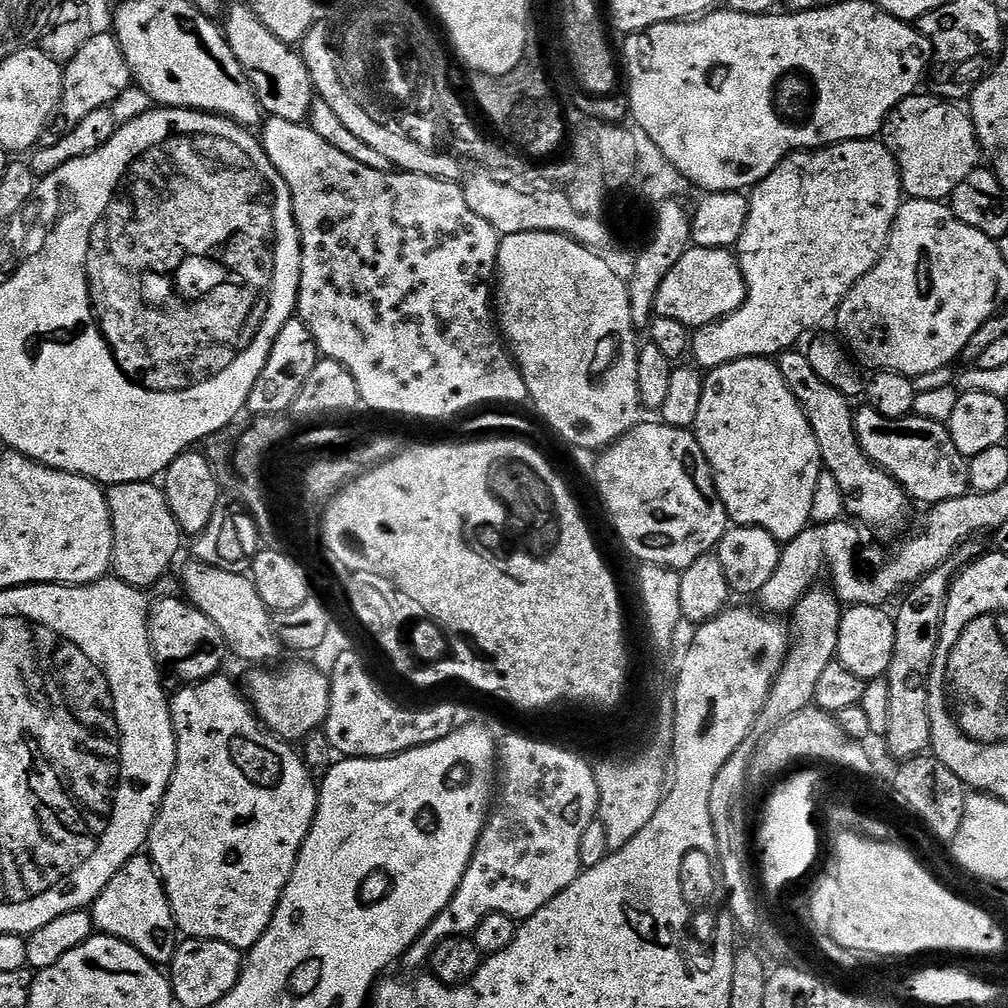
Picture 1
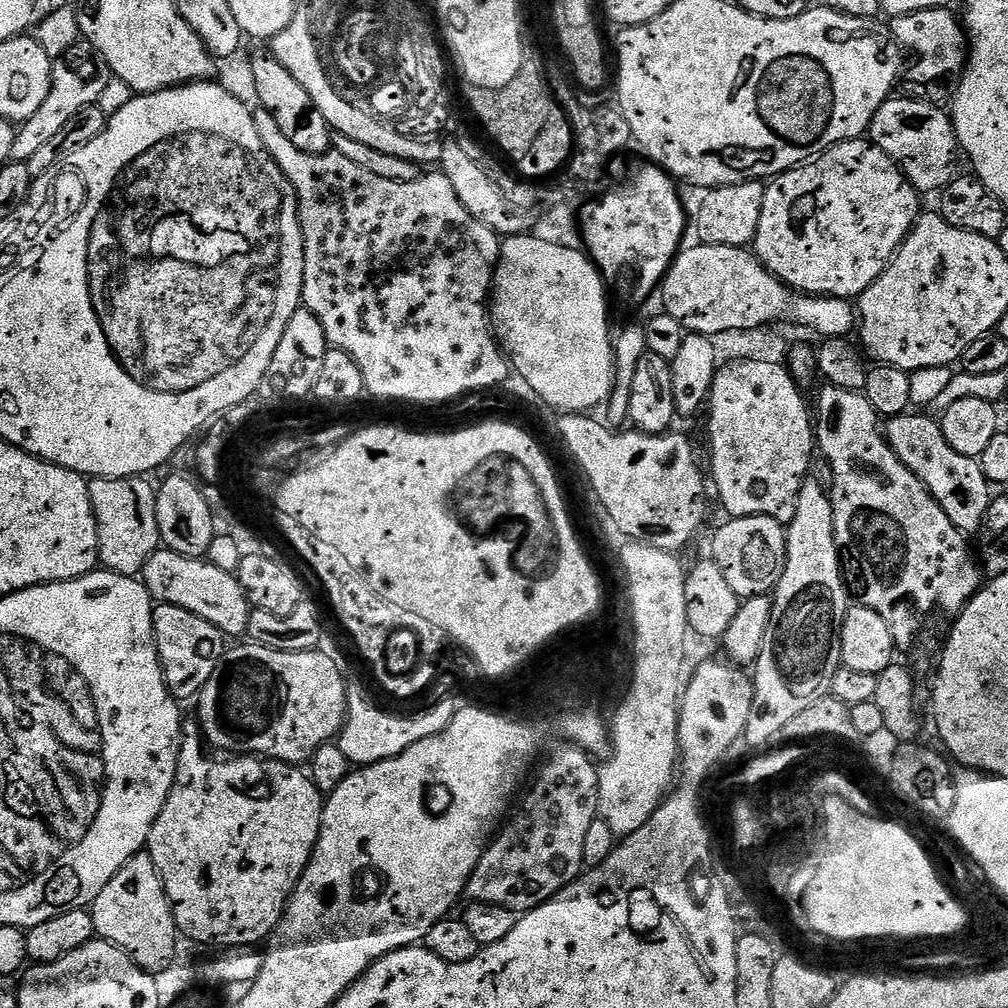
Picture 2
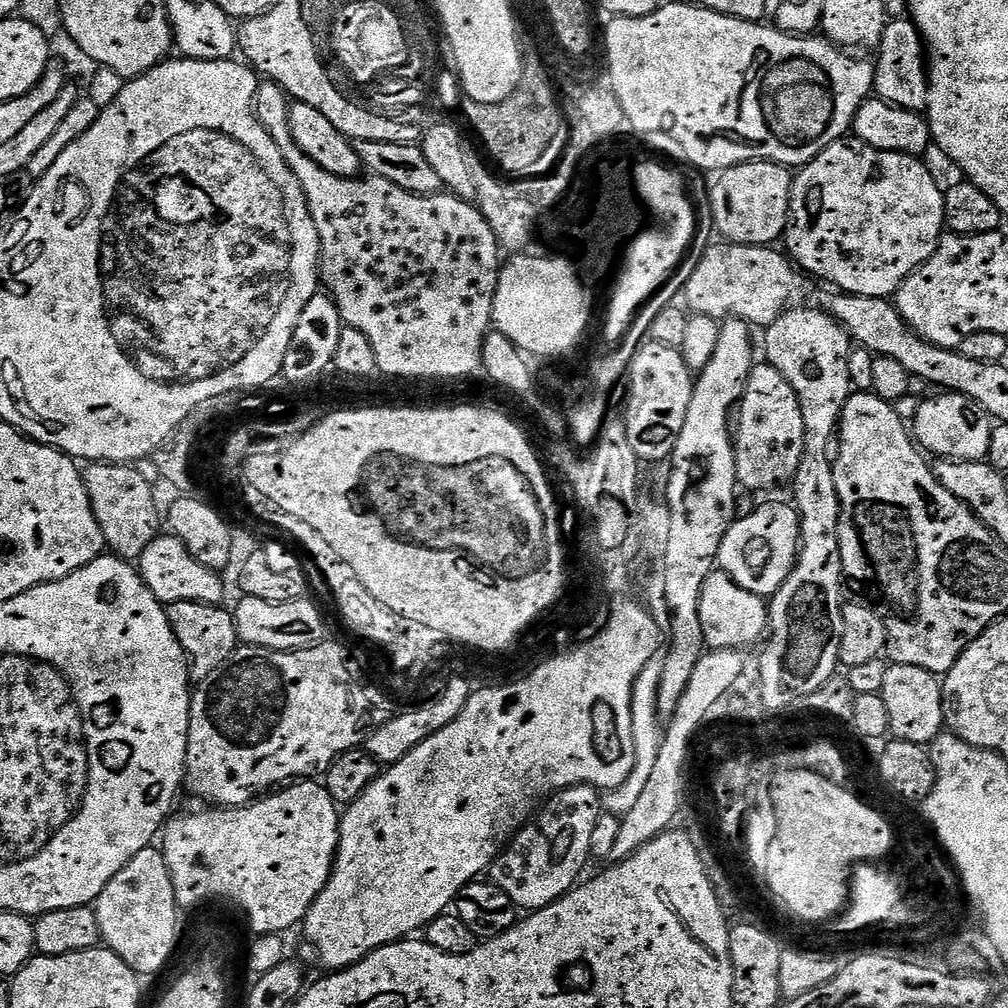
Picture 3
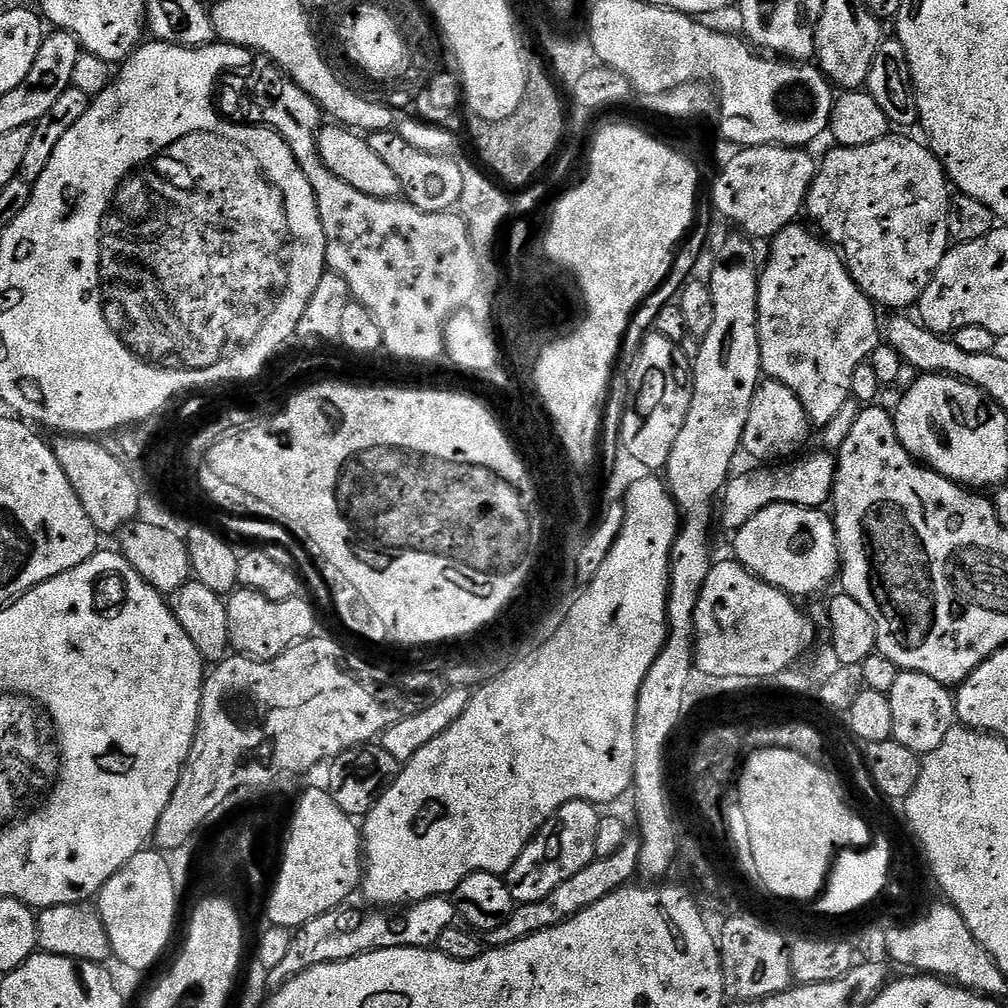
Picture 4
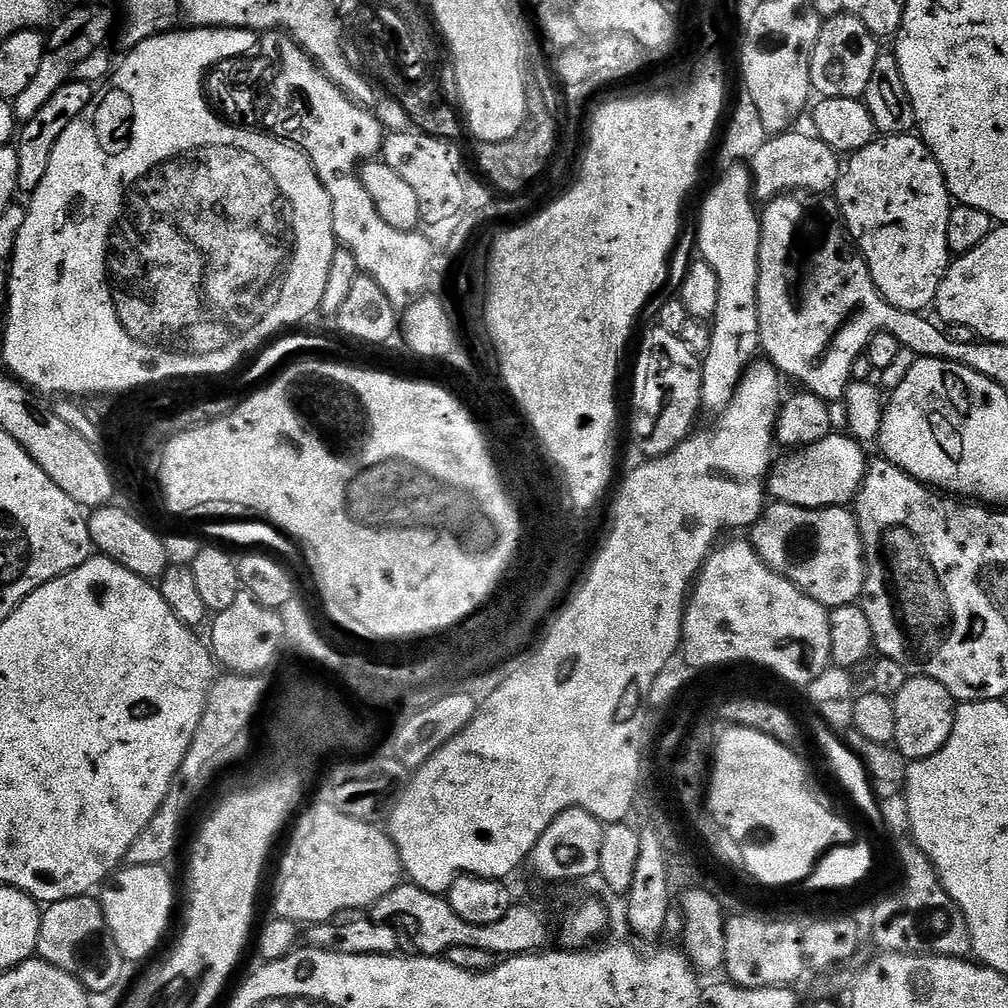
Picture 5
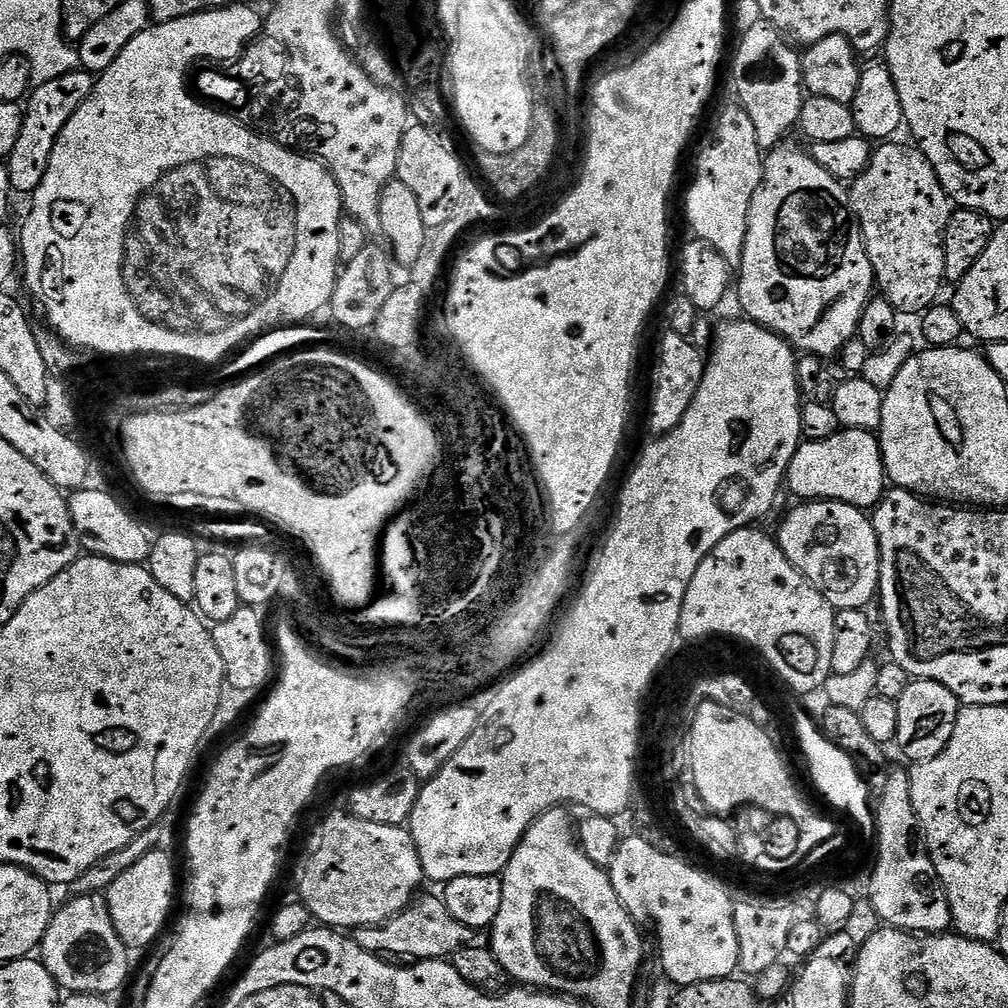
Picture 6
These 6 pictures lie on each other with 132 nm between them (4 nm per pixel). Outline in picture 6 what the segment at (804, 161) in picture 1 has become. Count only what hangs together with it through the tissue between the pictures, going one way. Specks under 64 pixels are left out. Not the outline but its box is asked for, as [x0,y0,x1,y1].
[851,142,954,314]

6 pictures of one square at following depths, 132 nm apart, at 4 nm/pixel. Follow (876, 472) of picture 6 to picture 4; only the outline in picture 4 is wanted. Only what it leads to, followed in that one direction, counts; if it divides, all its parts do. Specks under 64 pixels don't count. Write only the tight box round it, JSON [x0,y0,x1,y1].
[718,452,836,532]

